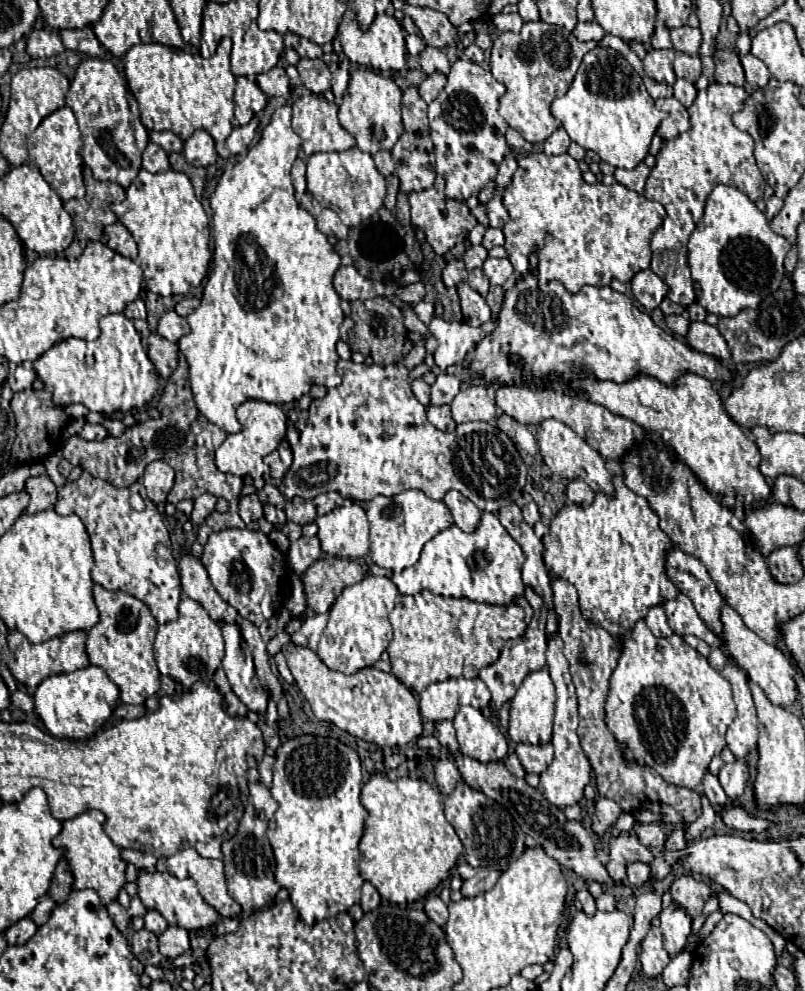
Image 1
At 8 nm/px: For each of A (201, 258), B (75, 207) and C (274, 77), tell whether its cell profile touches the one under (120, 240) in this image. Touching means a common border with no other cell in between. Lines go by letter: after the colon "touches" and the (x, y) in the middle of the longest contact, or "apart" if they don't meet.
A: touches (131, 235)
B: touches (105, 227)
C: apart

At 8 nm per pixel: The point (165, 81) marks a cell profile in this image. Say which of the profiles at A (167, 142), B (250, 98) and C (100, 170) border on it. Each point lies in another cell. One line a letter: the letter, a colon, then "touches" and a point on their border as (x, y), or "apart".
A: touches (169, 131)
B: touches (233, 101)
C: touches (135, 99)

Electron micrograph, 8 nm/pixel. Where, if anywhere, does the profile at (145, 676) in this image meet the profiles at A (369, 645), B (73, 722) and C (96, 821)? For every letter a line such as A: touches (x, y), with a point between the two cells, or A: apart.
A: apart
B: touches (109, 679)
C: apart

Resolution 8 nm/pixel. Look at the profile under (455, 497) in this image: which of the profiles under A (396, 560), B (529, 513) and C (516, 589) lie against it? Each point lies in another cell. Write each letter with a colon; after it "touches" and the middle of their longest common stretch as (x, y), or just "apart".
A: touches (449, 511)
B: apart
C: touches (470, 531)

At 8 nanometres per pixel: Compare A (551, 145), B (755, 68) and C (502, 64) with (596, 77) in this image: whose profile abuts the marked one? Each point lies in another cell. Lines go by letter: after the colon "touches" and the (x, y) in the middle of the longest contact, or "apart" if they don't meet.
A: touches (566, 132)
B: apart
C: touches (569, 87)

